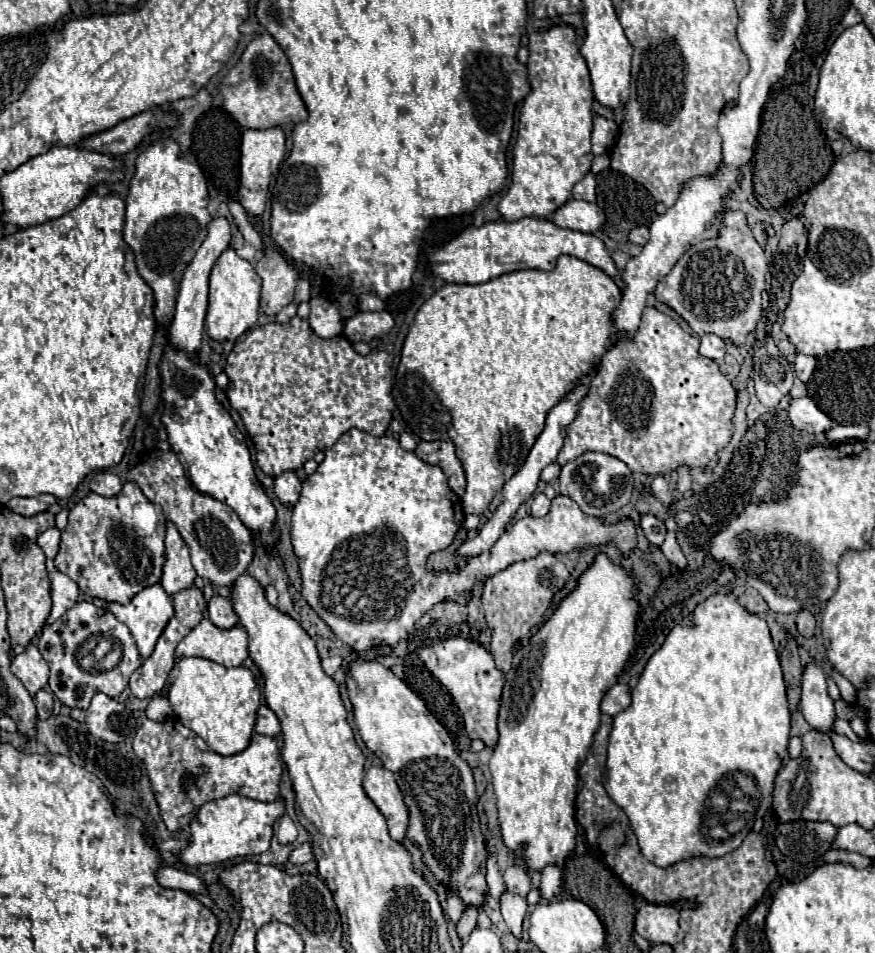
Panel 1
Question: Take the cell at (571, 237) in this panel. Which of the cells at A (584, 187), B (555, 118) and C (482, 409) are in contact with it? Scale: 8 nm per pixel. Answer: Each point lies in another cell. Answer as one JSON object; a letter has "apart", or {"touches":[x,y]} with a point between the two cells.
{"A":"apart","B":{"touches":[518,219]},"C":{"touches":[544,270]}}

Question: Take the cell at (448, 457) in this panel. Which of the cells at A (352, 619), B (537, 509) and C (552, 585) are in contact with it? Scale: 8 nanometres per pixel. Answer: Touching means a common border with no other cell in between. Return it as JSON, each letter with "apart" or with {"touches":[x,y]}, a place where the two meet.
{"A":{"touches":[440,469]},"B":"apart","C":"apart"}

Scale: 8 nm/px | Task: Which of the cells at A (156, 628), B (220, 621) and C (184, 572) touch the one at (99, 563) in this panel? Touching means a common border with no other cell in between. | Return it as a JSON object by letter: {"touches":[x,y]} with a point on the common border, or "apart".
{"A":{"touches":[134,595]},"B":"apart","C":{"touches":[164,558]}}

